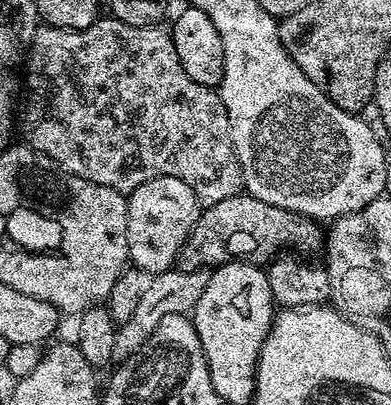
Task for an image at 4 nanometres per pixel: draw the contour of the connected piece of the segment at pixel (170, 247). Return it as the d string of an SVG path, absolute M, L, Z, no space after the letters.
M159 176L135 188L127 201L129 261L145 274L169 271L177 263L182 246L202 211L195 194L186 182L173 176Z

